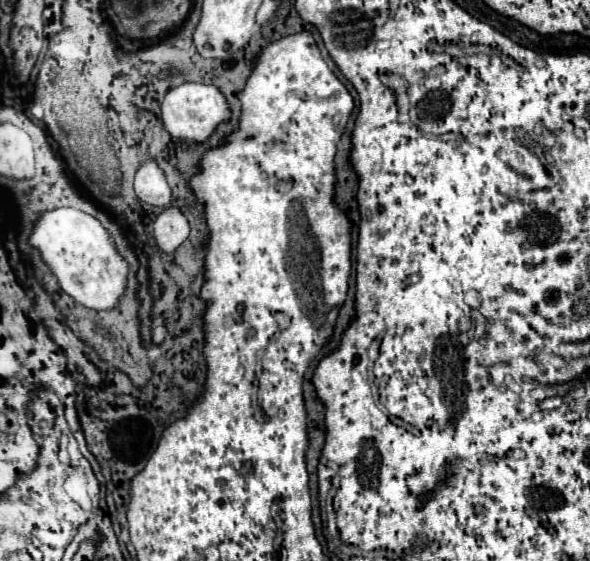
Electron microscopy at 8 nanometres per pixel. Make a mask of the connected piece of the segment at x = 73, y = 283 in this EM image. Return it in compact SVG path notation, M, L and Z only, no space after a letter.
M51 209L35 221L27 243L39 251L41 261L55 275L59 289L89 309L111 309L125 293L127 263L119 257L115 243L103 225L77 209Z

